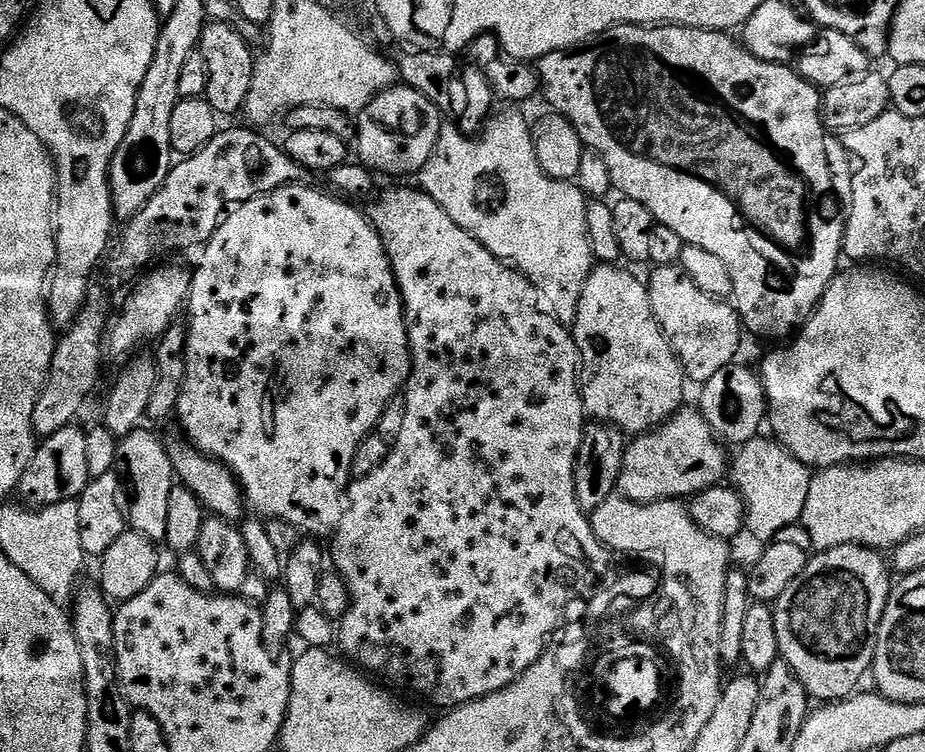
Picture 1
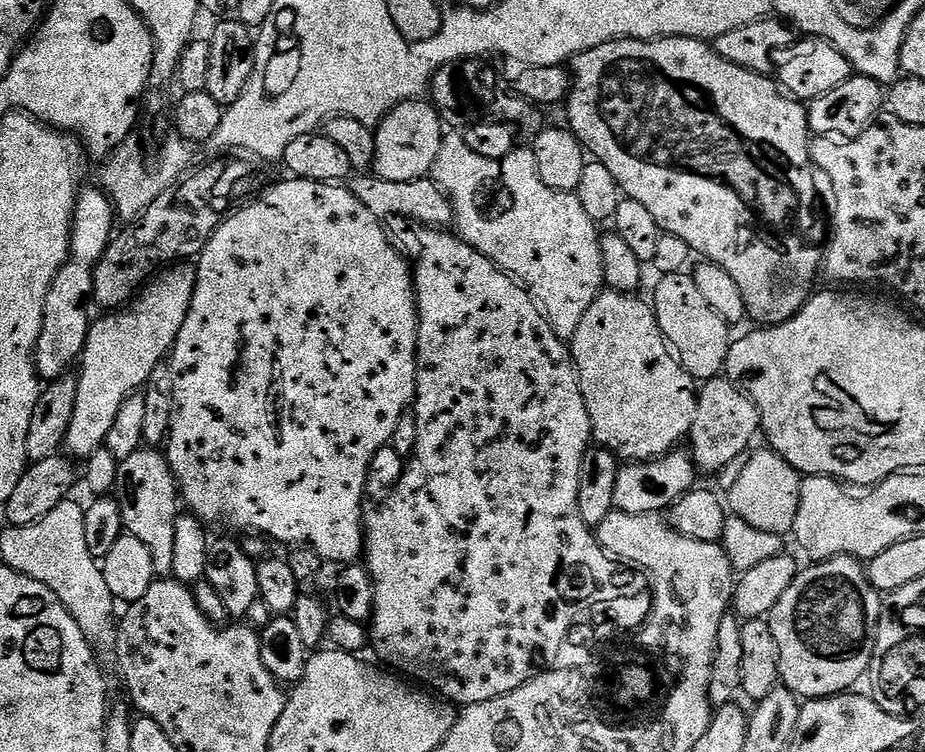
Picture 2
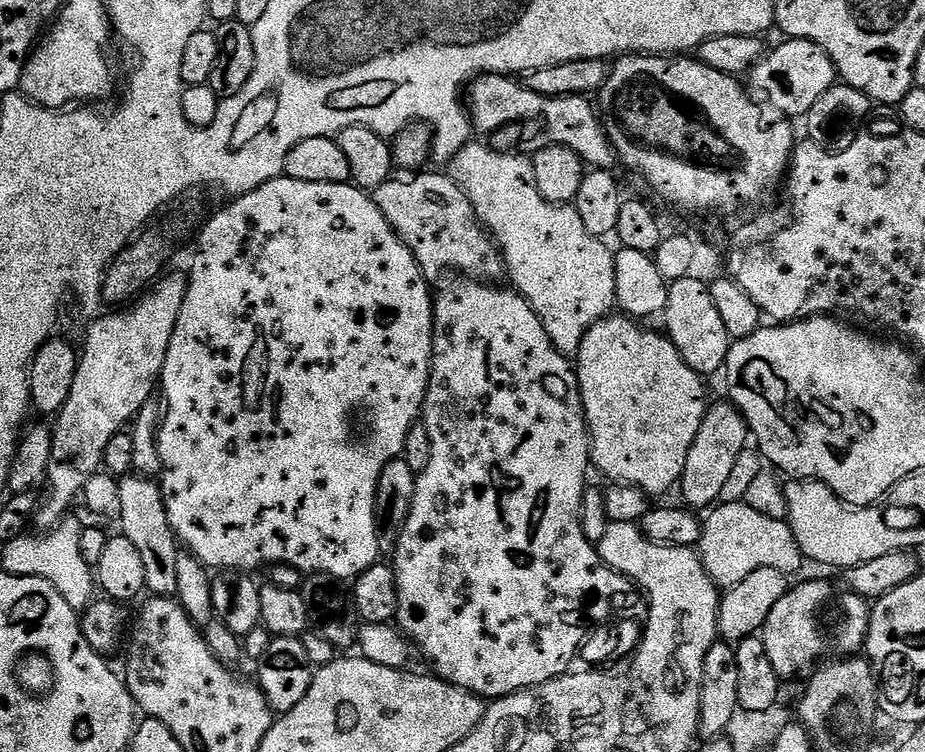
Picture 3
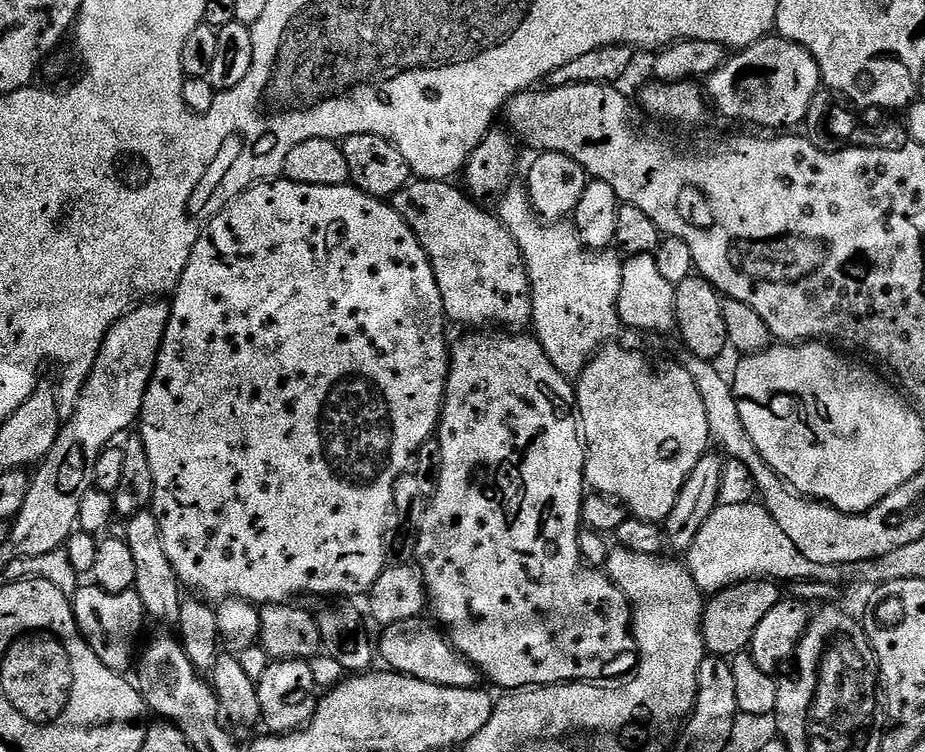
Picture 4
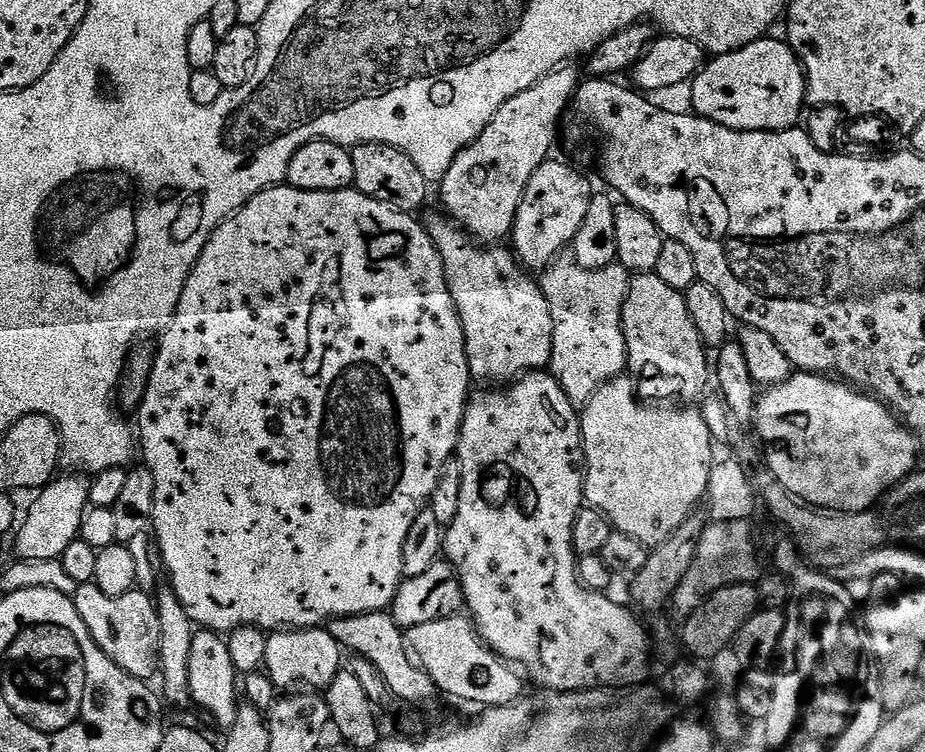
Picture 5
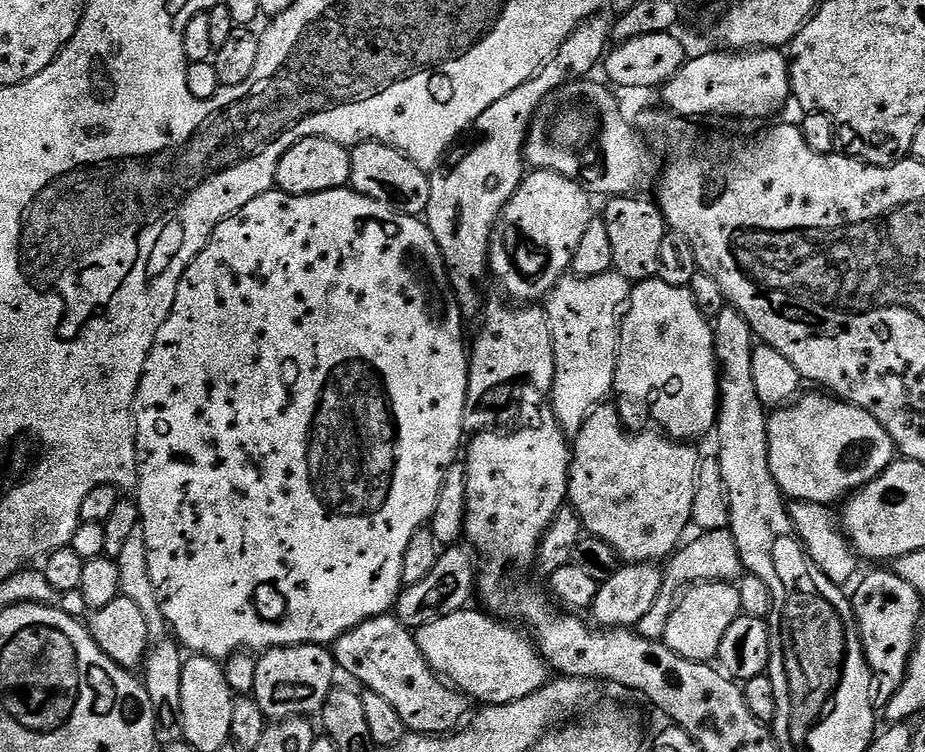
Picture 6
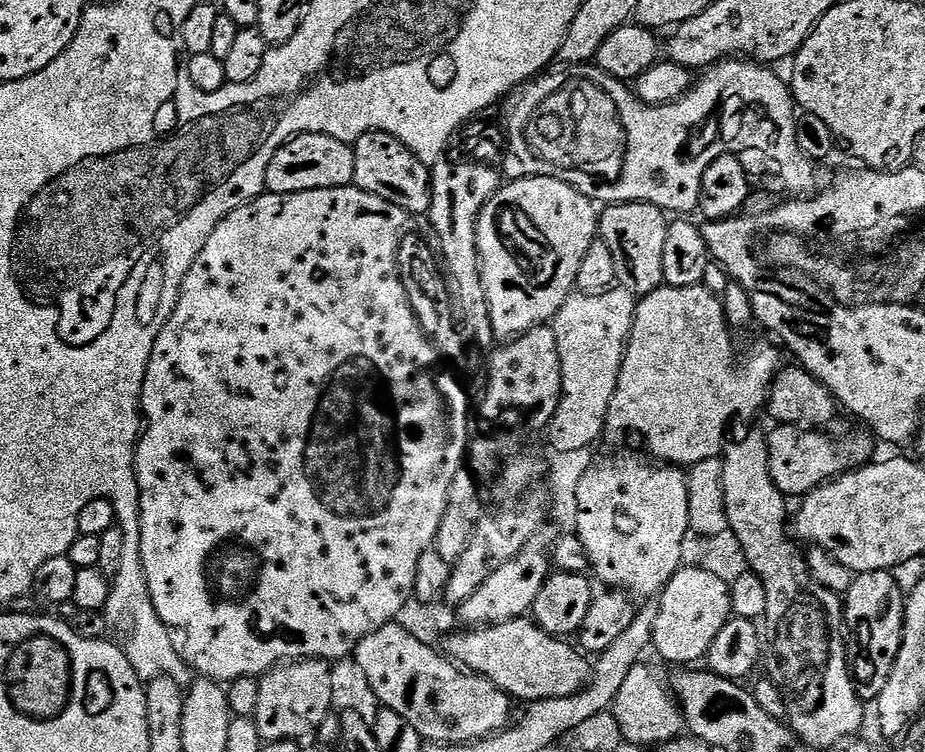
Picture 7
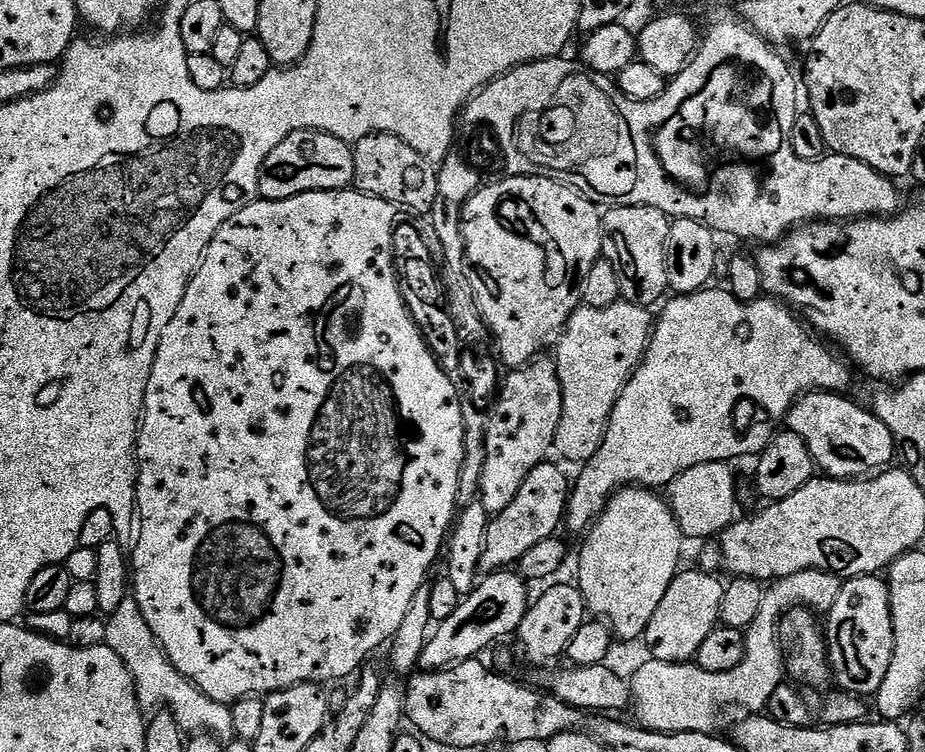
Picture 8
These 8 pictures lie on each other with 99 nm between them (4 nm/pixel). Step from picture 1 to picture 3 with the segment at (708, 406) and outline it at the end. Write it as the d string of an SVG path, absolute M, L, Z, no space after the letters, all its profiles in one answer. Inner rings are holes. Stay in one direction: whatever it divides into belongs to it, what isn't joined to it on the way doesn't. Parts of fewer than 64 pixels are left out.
M731 402L723 403L716 404L713 408L711 405L705 411L702 426L694 438L694 446L690 446L690 454L686 454L686 466L680 475L678 492L684 495L683 503L692 510L707 509L719 501L722 486L726 483L734 462L738 462L738 454L745 452L750 444L750 433L744 415Z

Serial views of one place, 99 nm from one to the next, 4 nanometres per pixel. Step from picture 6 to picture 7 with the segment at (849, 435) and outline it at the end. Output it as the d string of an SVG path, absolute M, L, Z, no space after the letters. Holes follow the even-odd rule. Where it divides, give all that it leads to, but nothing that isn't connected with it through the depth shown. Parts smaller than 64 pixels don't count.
M782 424L773 427L773 429L773 432L767 433L766 436L768 441L768 457L770 458L770 474L774 478L778 490L788 498L793 498L792 496L803 498L820 487L820 485L827 484L829 480L835 480L837 476L849 471L850 465L863 466L873 459L872 444L874 445L874 440L867 431L864 431L865 433L858 433L853 440L848 440L845 444L835 444L830 437L824 436L828 434L820 430L797 428L794 424Z

